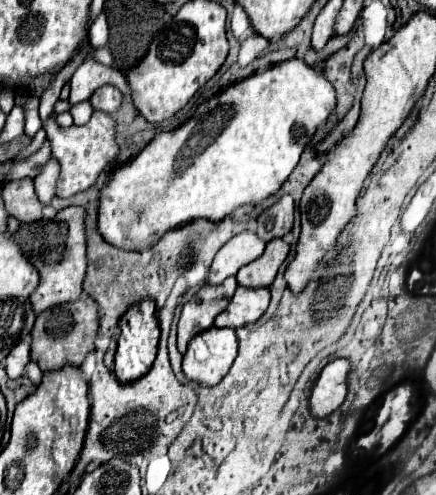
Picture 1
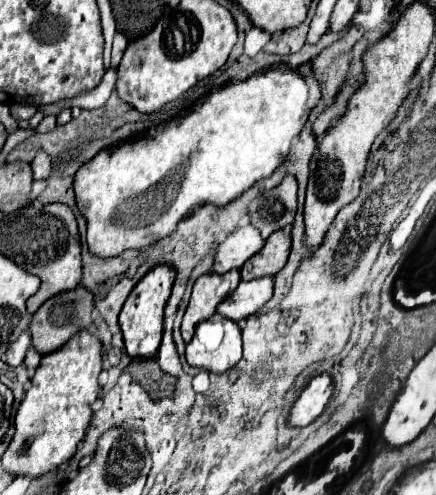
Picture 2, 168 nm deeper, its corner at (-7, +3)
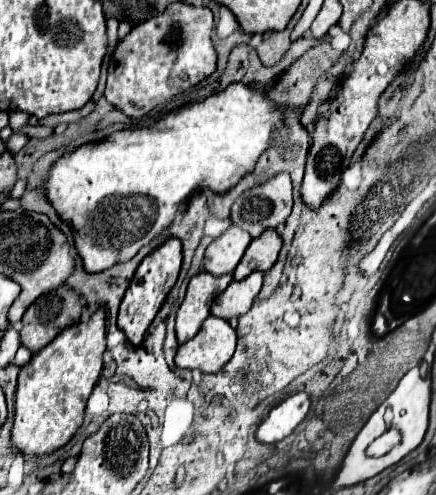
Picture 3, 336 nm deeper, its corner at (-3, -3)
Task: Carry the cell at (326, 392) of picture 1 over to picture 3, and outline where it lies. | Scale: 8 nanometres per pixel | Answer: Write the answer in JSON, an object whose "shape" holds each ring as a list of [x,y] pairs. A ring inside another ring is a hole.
{"shape":[[[298,392],[288,396],[284,402],[274,406],[270,414],[262,420],[256,438],[264,444],[274,444],[290,436],[296,426],[306,418],[306,406],[310,406],[312,400],[306,392]]]}

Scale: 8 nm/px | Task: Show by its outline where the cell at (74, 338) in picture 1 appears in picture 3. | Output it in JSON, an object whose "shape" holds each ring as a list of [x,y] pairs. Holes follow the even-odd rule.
{"shape":[[[62,284],[60,288],[40,296],[24,314],[20,340],[22,344],[36,354],[48,346],[64,328],[76,326],[82,314],[80,296]]]}

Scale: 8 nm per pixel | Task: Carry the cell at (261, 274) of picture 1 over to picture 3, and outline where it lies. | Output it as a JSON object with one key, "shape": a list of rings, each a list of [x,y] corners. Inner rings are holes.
{"shape":[[[266,230],[260,238],[254,238],[248,246],[248,252],[242,256],[238,268],[234,270],[234,278],[240,282],[252,272],[268,272],[280,254],[282,238],[276,230]]]}

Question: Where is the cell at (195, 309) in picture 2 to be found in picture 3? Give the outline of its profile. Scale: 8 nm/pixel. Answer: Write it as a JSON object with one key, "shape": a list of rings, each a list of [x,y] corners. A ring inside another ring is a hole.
{"shape":[[[200,272],[190,280],[184,302],[180,304],[176,316],[176,336],[180,344],[190,340],[200,330],[202,322],[210,316],[212,300],[220,296],[220,292],[224,292],[230,282],[232,274],[214,278],[208,272]]]}

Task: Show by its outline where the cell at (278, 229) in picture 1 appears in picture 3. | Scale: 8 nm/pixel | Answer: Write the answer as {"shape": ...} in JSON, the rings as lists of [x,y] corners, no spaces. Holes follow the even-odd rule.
{"shape":[[[282,172],[266,184],[246,190],[232,206],[232,224],[250,232],[252,238],[268,228],[286,222],[292,212],[292,182],[290,174]]]}

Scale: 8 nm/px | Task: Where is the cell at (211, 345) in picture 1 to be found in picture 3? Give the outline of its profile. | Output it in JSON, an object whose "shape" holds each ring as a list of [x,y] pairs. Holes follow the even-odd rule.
{"shape":[[[208,316],[200,332],[178,348],[176,366],[214,374],[232,358],[234,348],[236,330],[226,320]]]}

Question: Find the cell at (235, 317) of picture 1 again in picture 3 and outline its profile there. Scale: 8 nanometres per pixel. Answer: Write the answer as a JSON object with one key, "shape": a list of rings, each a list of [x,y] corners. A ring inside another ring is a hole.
{"shape":[[[252,272],[246,280],[242,282],[232,282],[212,304],[212,316],[230,320],[230,318],[238,318],[244,312],[250,310],[250,306],[254,304],[260,288],[262,288],[262,280],[264,274],[262,272]]]}

